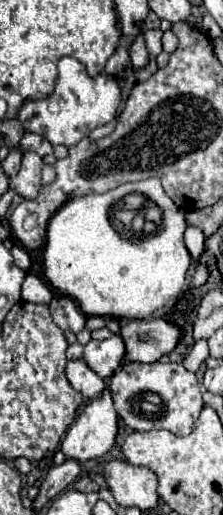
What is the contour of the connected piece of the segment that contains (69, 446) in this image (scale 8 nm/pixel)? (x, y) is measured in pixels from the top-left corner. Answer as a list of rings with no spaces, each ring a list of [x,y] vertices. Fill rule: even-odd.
[[[106,387],[100,397],[92,399],[80,417],[70,425],[62,451],[70,459],[88,461],[106,455],[116,441],[118,413],[112,403],[112,393]]]

